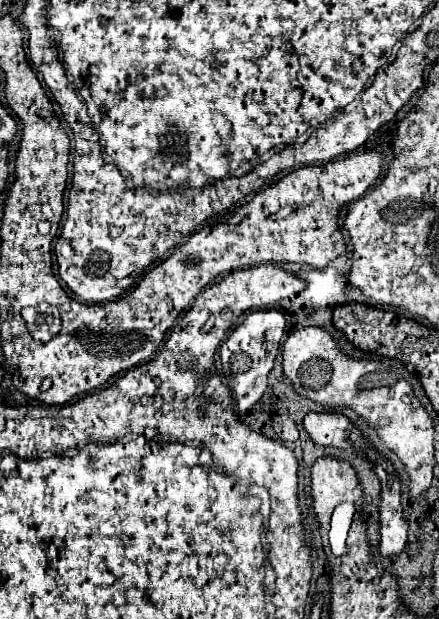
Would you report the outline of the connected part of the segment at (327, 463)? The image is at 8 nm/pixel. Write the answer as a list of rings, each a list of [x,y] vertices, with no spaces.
[[[332,456],[318,458],[312,466],[312,498],[318,522],[326,522],[326,512],[348,500],[362,504],[362,488],[358,482],[358,472],[348,460],[338,460]]]

